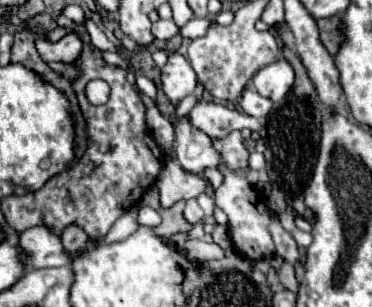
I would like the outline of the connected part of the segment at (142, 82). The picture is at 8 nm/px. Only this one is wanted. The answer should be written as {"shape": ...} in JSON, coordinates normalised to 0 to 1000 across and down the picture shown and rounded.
{"shape":[[[368,241],[368,280],[379,287],[379,300],[390,300],[390,306],[411,326],[411,339],[422,339],[422,332],[417,332],[417,300],[422,300],[422,293],[417,293],[417,274],[411,274],[401,254],[390,254],[384,241]]]}

